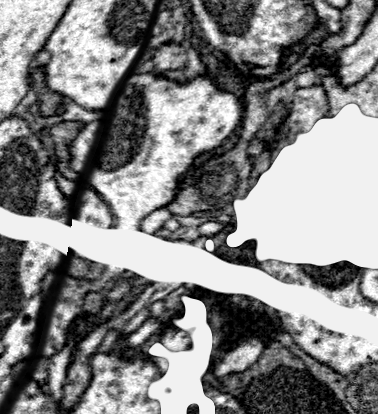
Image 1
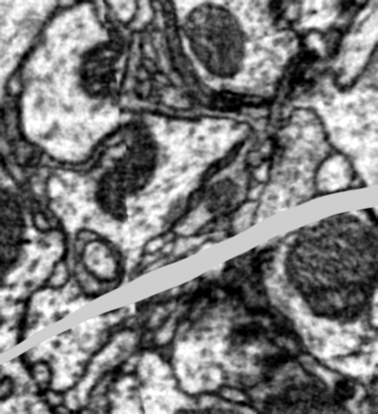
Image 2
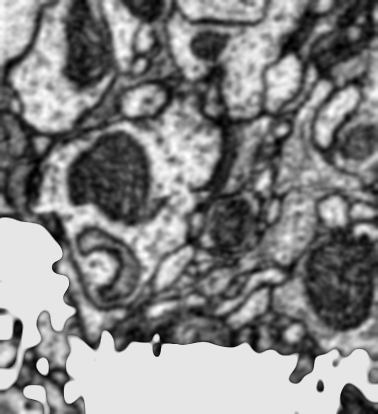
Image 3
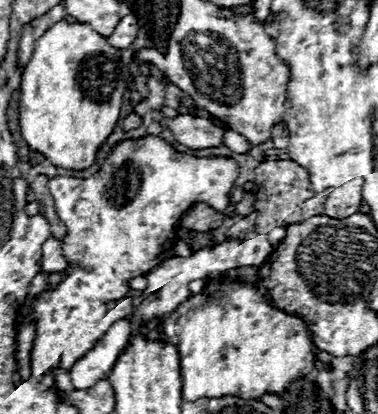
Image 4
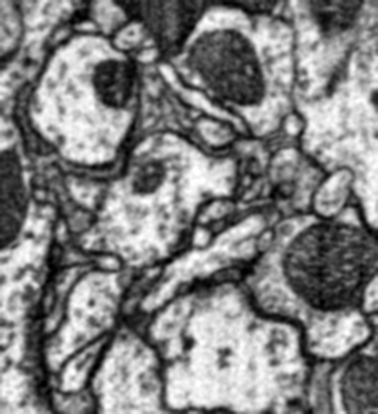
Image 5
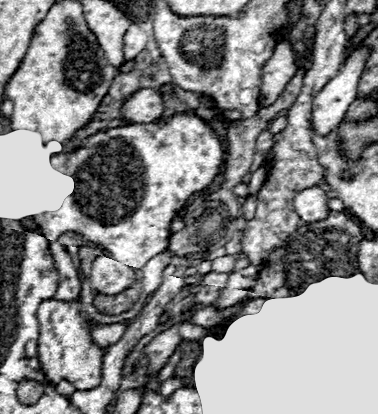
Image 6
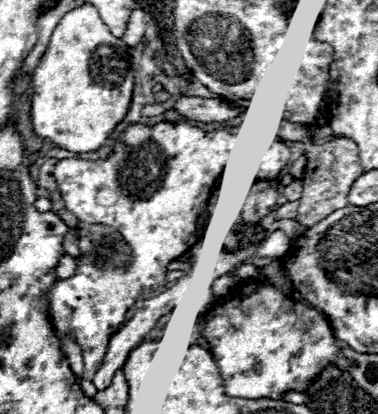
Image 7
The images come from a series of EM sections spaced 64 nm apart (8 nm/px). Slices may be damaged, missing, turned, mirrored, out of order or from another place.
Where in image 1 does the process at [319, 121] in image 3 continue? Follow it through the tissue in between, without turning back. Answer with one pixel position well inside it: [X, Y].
[359, 59]

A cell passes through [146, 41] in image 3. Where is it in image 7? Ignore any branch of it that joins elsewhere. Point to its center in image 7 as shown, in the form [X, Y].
[136, 28]

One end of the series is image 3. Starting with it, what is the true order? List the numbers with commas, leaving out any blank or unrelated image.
3, 6, 1, 2, 7, 4, 5

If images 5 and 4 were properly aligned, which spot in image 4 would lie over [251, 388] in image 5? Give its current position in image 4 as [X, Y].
[261, 377]

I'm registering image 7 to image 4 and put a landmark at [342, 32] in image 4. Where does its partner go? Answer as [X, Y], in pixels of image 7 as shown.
[375, 19]

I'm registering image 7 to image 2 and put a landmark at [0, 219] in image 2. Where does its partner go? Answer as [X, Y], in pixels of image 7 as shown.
[0, 210]

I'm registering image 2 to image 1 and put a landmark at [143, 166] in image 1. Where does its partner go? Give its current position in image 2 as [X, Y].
[155, 191]

